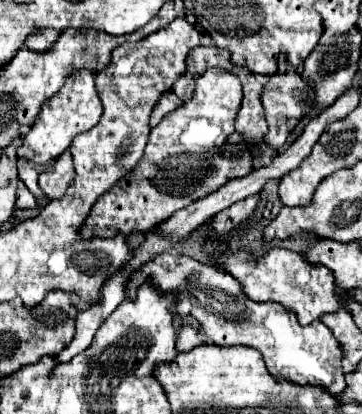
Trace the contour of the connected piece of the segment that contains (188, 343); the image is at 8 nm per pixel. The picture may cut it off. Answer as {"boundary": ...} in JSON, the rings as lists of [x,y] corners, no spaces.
{"boundary":[[[186,326],[186,328],[182,328],[182,330],[178,332],[178,342],[176,342],[176,350],[178,350],[178,352],[188,352],[188,350],[192,350],[194,346],[200,346],[200,344],[202,344],[202,342],[198,340],[198,330]]]}

